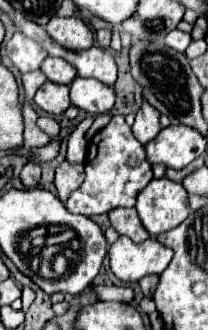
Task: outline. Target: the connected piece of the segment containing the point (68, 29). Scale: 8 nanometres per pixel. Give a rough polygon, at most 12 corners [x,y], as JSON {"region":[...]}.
{"region":[[52,17],[46,33],[70,51],[94,45],[80,17]]}

